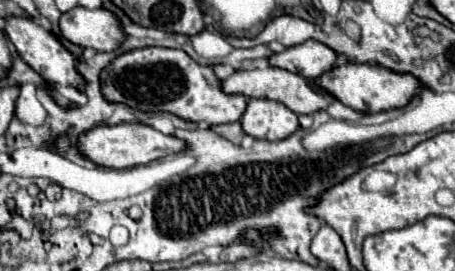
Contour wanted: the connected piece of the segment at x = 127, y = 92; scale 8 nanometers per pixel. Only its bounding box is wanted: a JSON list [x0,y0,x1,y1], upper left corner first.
[101,48,247,126]

